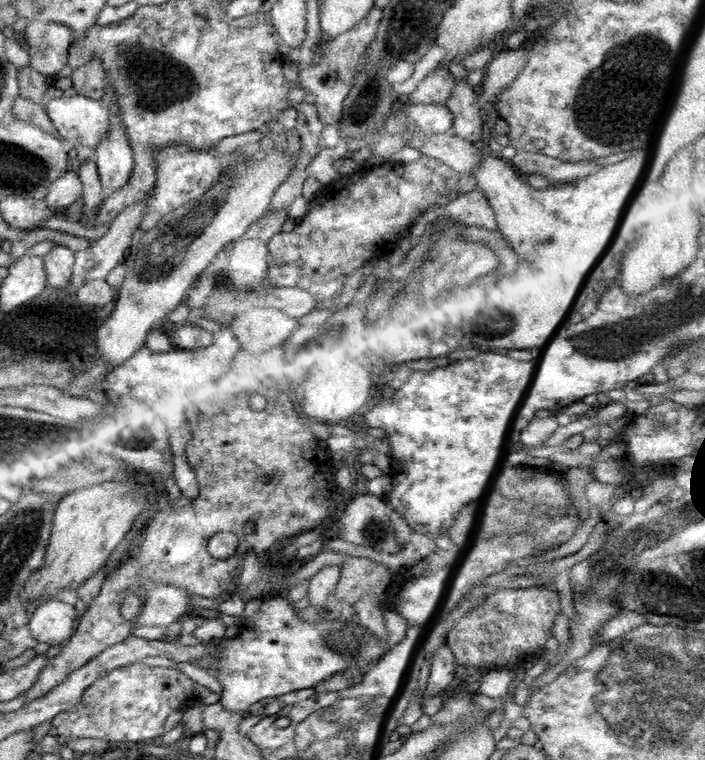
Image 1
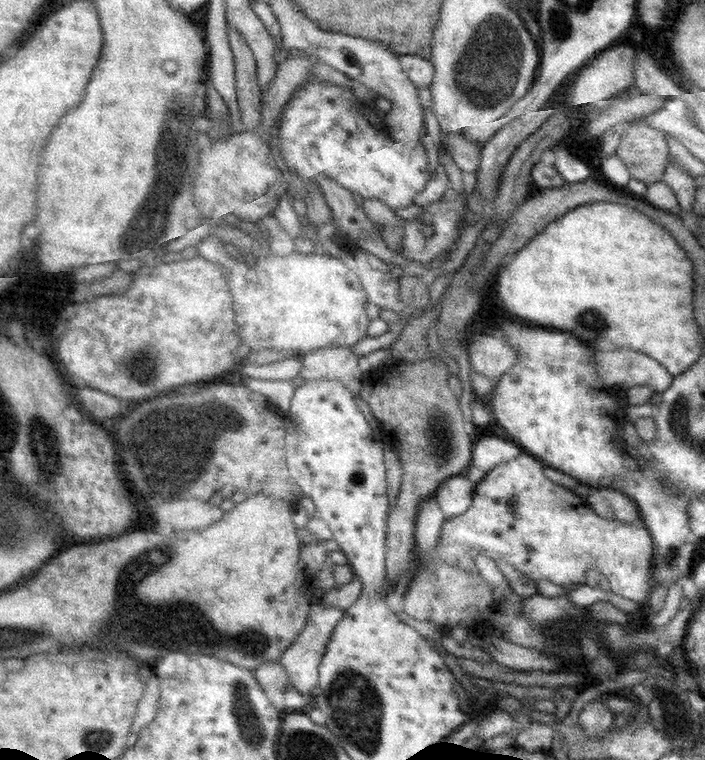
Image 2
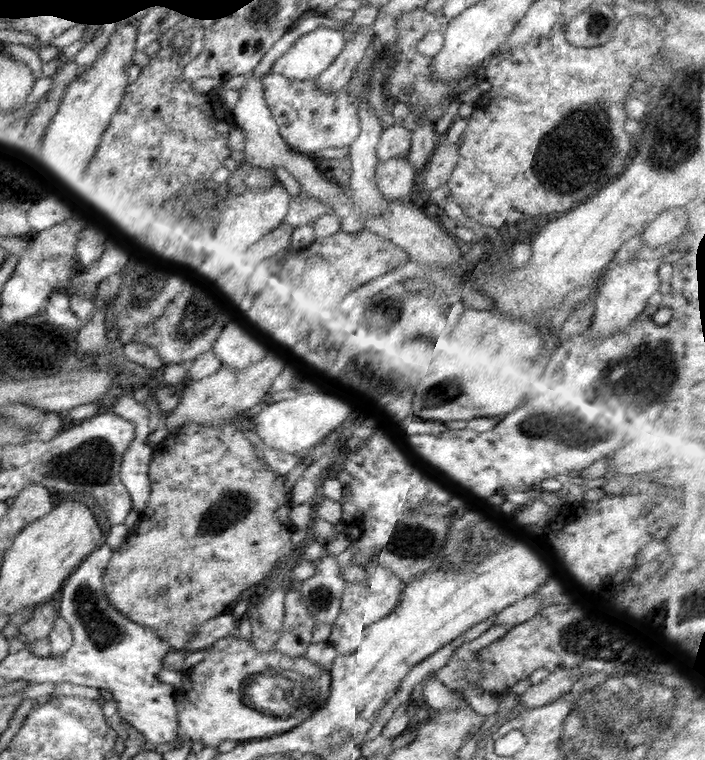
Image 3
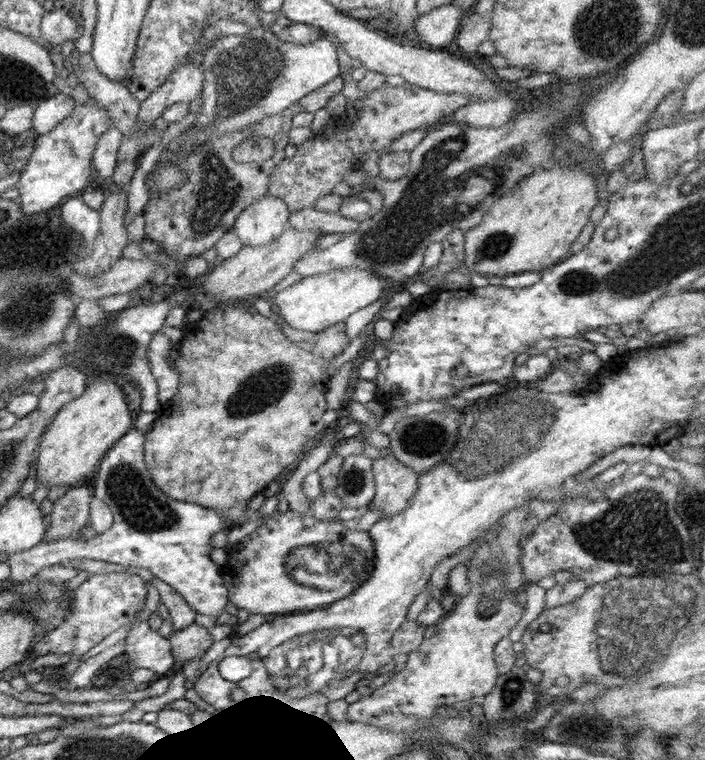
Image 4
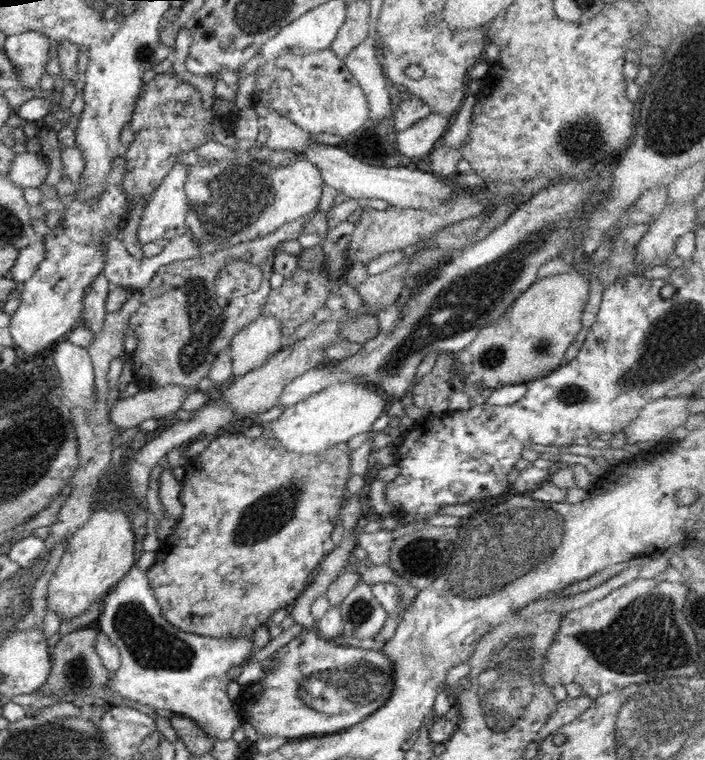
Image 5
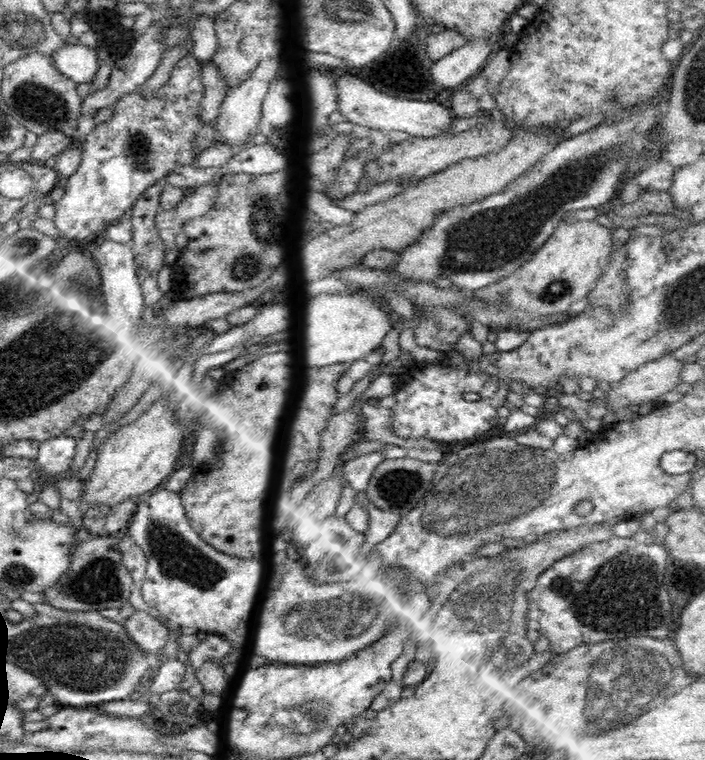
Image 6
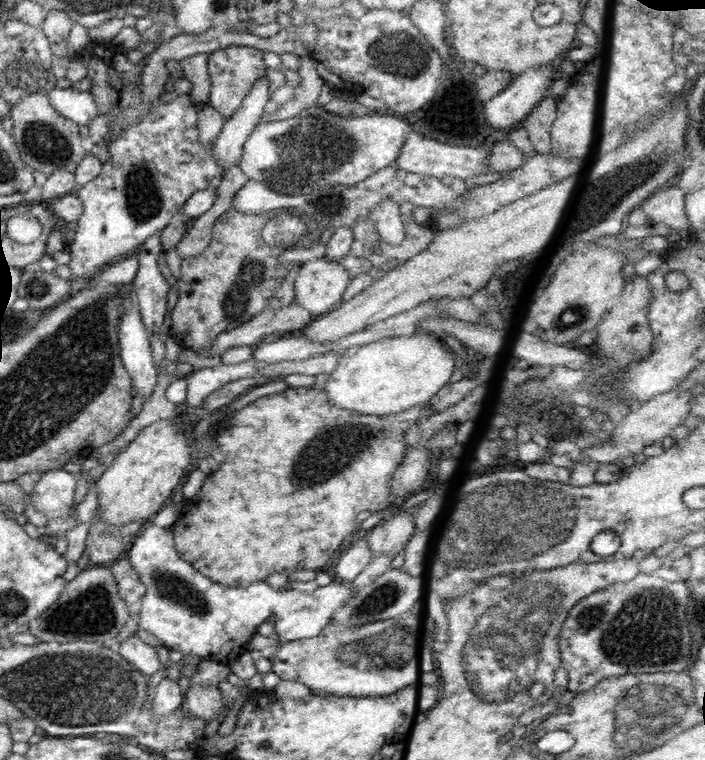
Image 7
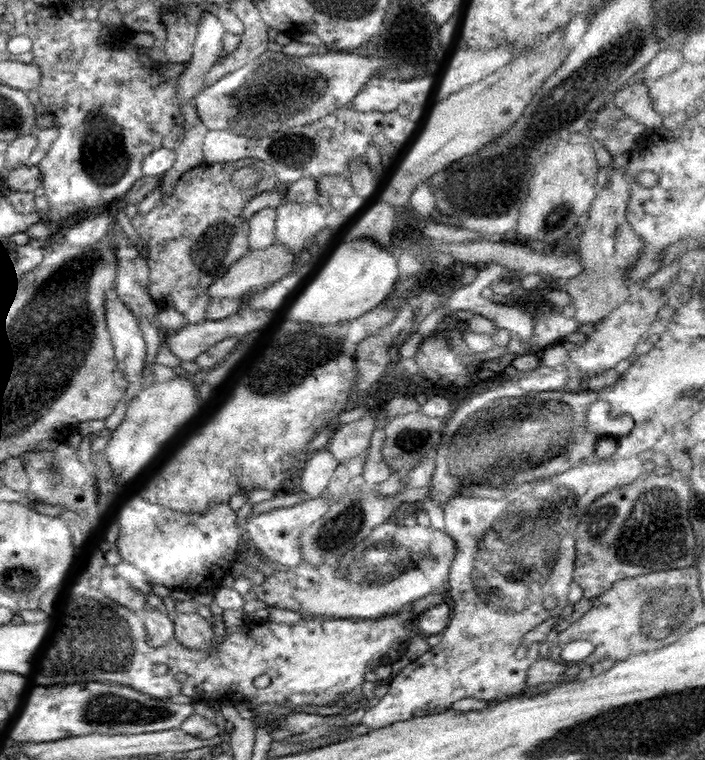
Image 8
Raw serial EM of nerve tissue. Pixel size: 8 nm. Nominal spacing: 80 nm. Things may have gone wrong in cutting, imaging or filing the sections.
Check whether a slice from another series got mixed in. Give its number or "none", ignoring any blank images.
2

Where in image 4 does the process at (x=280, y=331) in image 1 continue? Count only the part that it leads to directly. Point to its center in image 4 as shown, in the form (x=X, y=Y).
(x=262, y=223)

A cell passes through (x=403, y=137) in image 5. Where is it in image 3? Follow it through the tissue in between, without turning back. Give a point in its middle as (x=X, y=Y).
(x=395, y=178)

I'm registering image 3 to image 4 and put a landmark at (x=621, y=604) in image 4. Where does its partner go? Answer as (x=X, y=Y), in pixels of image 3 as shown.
(x=596, y=706)

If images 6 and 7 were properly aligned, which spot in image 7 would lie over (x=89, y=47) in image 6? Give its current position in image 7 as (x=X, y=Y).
(x=93, y=90)

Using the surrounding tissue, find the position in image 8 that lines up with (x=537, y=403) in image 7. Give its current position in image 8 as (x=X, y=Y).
(x=528, y=315)

